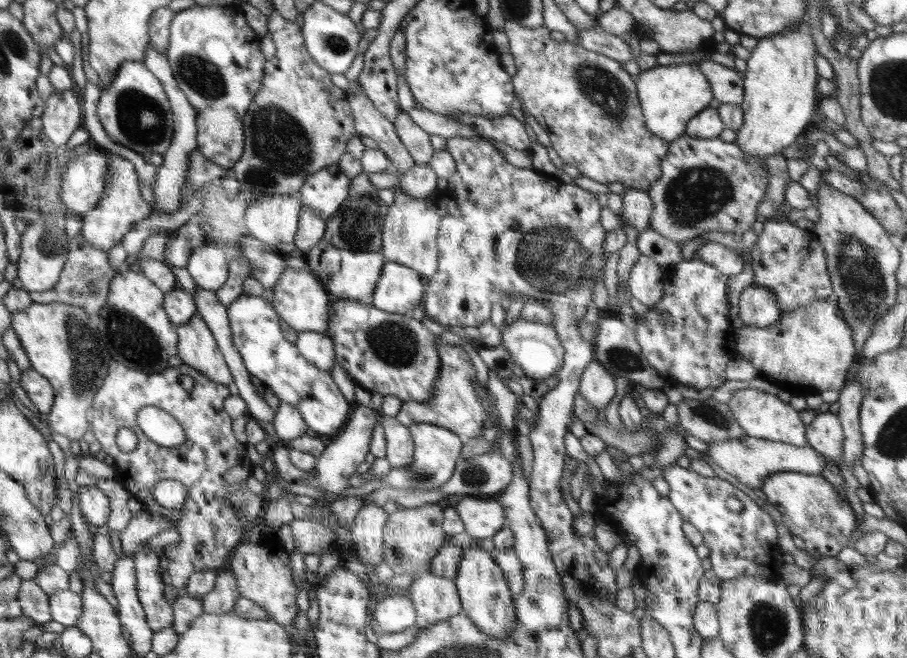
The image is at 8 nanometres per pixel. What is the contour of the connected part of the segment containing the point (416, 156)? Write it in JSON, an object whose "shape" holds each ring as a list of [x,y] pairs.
{"shape":[[[403,111],[396,114],[396,121],[393,125],[399,140],[408,150],[410,157],[418,165],[428,164],[435,152],[431,146],[430,134],[414,124],[410,116]]]}

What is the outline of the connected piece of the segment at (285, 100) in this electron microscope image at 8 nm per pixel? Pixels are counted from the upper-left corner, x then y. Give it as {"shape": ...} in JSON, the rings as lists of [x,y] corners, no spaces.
{"shape":[[[274,9],[267,17],[267,30],[272,34],[276,54],[266,61],[262,87],[243,118],[244,154],[230,170],[240,183],[239,195],[247,205],[260,200],[261,196],[298,192],[311,174],[337,164],[347,152],[347,143],[351,138],[360,137],[354,128],[354,116],[347,95],[332,84],[330,73],[314,63],[304,46],[298,23],[286,20],[281,12]]]}

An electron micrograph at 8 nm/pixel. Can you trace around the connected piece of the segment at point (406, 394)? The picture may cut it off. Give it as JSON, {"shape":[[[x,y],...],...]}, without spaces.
{"shape":[[[340,299],[330,305],[326,330],[334,343],[335,362],[362,388],[379,392],[383,396],[397,396],[401,401],[425,401],[431,397],[438,378],[440,357],[436,351],[436,335],[428,331],[422,321],[409,314],[386,312],[369,301]]]}

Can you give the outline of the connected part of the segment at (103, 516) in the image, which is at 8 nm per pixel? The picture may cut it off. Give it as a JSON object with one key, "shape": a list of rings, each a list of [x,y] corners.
{"shape":[[[79,486],[79,506],[90,526],[107,524],[110,514],[110,499],[95,486]]]}

